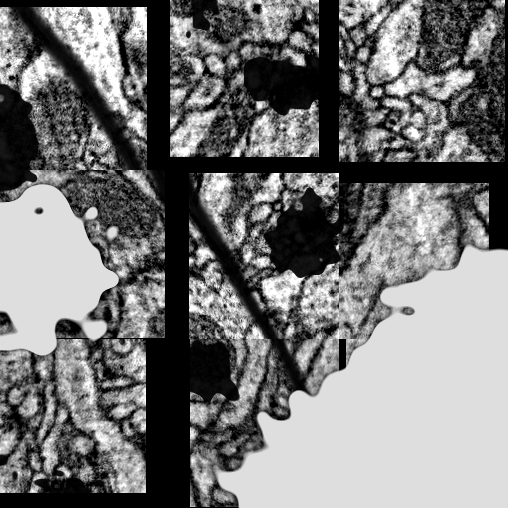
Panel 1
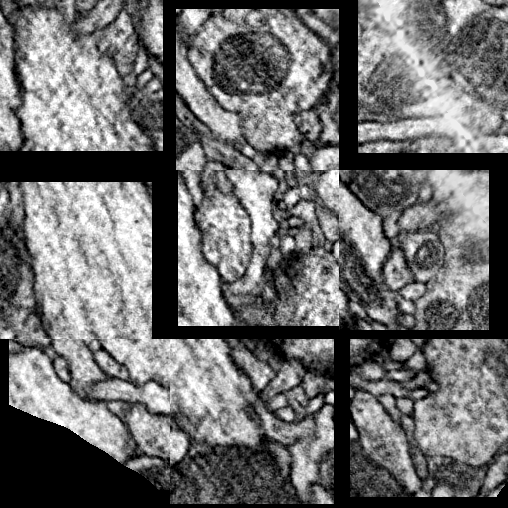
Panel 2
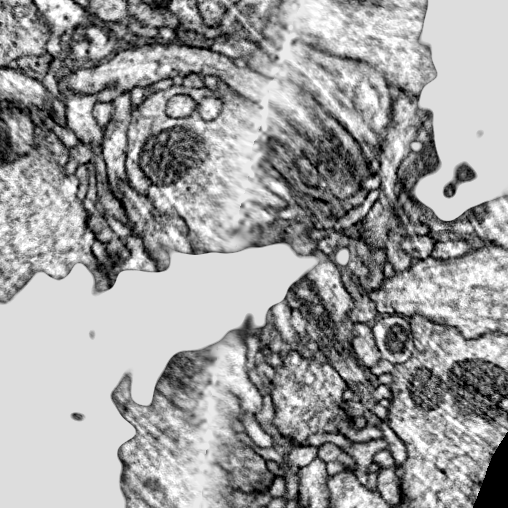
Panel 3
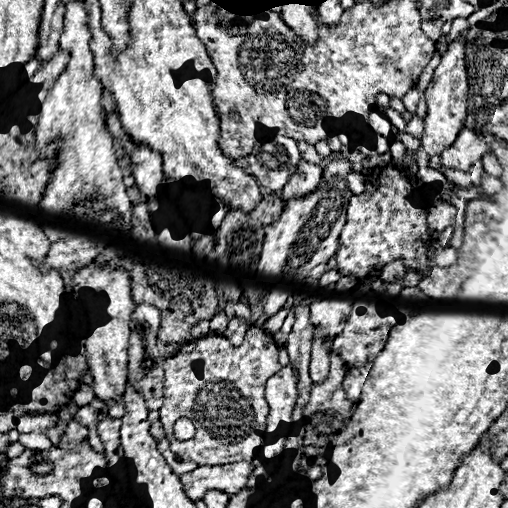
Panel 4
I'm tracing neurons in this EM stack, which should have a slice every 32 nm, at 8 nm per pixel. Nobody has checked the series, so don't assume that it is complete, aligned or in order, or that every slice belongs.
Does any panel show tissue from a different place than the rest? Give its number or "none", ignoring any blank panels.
none

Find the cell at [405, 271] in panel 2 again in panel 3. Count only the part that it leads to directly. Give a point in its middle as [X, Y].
[362, 347]

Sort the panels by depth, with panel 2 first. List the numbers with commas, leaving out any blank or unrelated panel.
2, 1, 4, 3

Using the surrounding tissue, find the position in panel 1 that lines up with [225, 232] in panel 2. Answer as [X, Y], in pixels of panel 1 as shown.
[331, 290]

